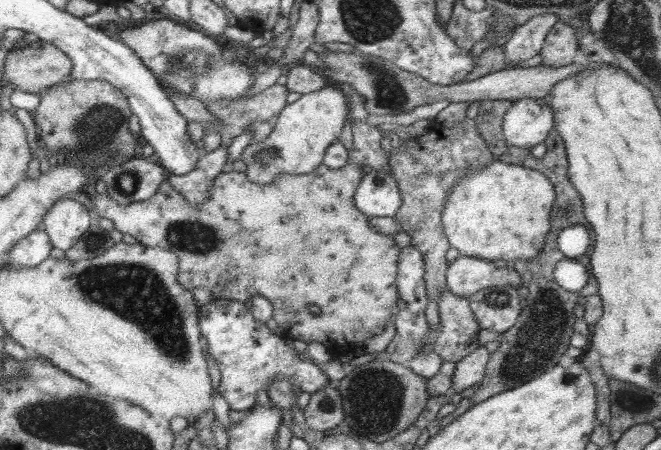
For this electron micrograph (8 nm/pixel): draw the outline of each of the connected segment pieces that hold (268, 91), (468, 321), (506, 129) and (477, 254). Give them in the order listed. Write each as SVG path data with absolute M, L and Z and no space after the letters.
M275 83L251 98L204 103L207 110L221 121L221 147L227 149L233 143L232 140L255 121L278 118L288 105L288 93L286 85Z
M446 288L437 310L442 330L437 334L432 350L444 361L457 363L482 346L478 339L481 328L469 307L469 299L460 298Z
M523 98L514 101L503 117L503 136L508 146L516 146L528 152L532 147L545 143L549 133L555 130L553 112L547 98Z
M494 160L493 164L490 164L490 166L484 168L484 170L467 173L467 176L462 178L462 181L459 181L453 187L451 194L446 198L446 208L442 210L441 223L450 247L458 250L460 256L473 257L490 262L498 259L508 262L518 259L534 260L541 254L541 251L545 246L546 234L550 232L550 210L552 210L552 206L554 206L554 200L556 200L555 187L550 183L548 178L545 178L538 170L536 170L535 166L524 167L522 164L518 166Z

